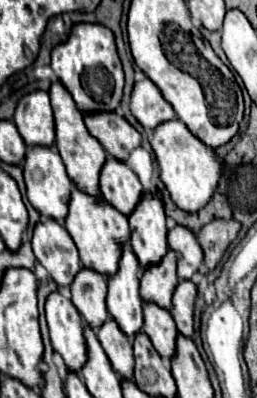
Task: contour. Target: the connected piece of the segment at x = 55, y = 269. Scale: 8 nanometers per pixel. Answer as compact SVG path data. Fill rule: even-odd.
M42 219L32 235L32 249L40 265L48 271L58 287L70 285L82 269L78 249L70 239L62 223L54 219Z

